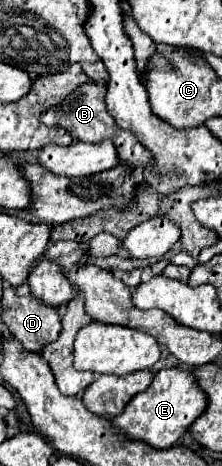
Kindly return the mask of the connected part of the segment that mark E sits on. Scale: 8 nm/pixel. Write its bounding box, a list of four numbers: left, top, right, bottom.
[112,367,206,449]

